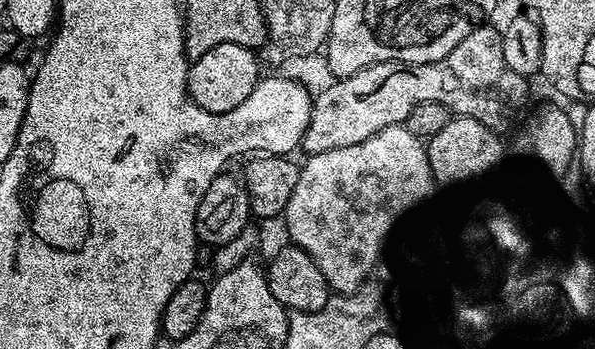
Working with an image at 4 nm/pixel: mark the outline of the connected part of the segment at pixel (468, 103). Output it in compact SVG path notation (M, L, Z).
M482 23L457 44L447 56L435 63L426 65L402 65L400 63L375 63L366 69L352 73L350 77L337 79L333 86L313 97L311 119L304 135L301 137L300 148L312 155L331 151L335 147L351 147L351 143L363 143L363 139L371 139L383 127L400 125L407 119L411 107L419 103L439 103L449 109L450 114L458 117L470 117L487 128L501 131L501 128L520 111L529 97L530 82L511 67L507 67L507 59L503 59L503 43L500 32L492 29L489 23Z

